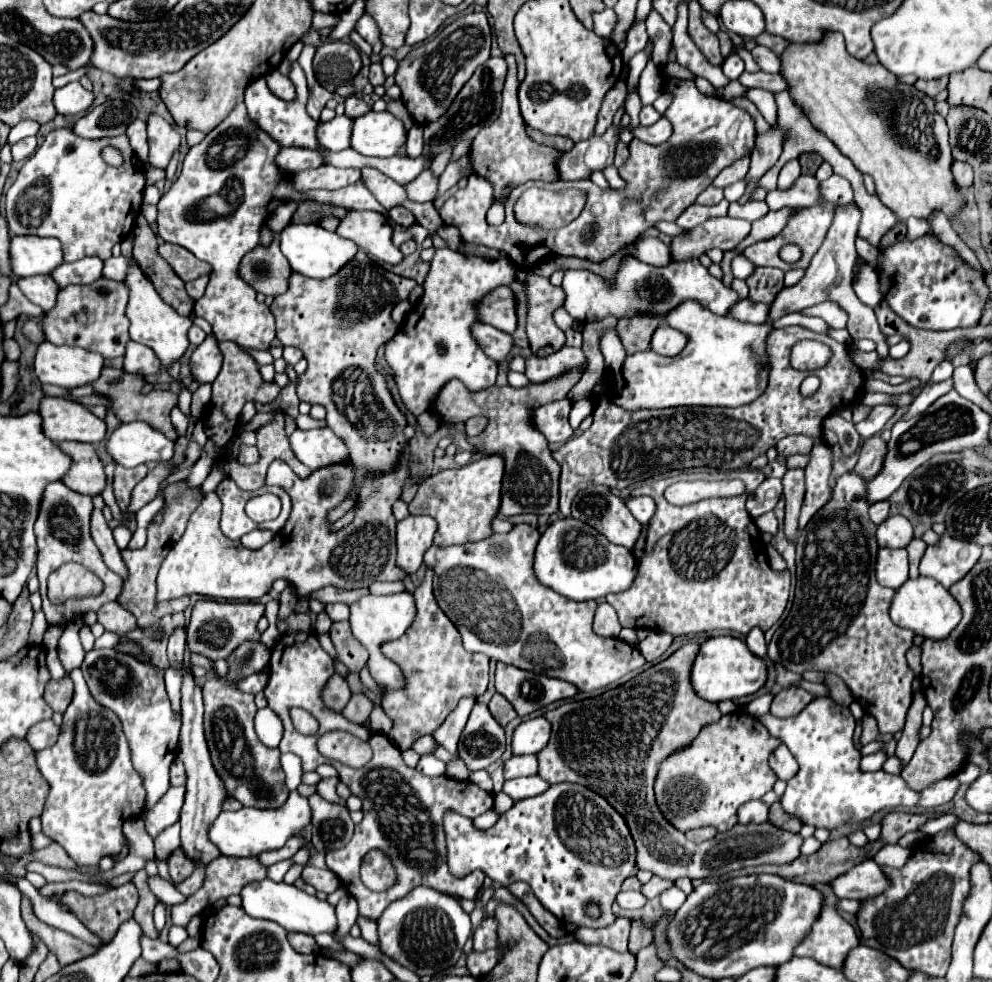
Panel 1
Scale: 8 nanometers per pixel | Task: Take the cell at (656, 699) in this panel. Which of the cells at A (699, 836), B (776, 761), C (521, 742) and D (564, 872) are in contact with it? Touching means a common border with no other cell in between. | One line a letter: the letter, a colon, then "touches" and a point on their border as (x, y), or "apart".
A: touches (701, 841)
B: apart
C: touches (550, 733)
D: touches (612, 807)

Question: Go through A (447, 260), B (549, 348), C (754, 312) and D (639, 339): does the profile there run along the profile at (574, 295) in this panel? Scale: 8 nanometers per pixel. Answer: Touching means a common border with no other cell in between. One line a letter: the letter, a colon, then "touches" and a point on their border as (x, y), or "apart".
A: apart
B: touches (565, 295)
C: touches (731, 305)
D: touches (641, 315)

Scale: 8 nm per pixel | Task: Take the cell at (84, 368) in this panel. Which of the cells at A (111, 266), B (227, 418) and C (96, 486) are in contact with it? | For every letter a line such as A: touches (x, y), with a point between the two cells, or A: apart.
A: apart
B: apart
C: apart

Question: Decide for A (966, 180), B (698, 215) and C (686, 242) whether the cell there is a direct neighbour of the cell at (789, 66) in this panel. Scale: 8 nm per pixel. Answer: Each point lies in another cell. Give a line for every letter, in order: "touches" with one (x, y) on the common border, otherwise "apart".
A: touches (952, 174)
B: apart
C: apart

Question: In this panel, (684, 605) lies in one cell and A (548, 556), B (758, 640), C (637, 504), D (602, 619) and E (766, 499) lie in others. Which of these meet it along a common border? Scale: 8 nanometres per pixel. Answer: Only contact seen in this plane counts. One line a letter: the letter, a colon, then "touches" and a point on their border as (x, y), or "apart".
A: touches (630, 586)
B: touches (758, 627)
C: touches (654, 503)
D: touches (615, 612)
E: touches (756, 488)

